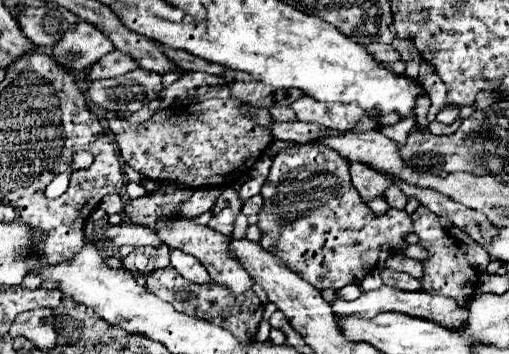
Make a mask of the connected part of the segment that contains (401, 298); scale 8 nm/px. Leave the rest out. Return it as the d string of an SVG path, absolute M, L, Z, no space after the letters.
M382 285L380 289L376 291L368 291L368 293L362 293L360 299L356 301L342 301L342 299L336 299L332 303L332 311L336 317L344 317L344 315L356 315L356 317L374 317L378 313L384 313L384 311L396 311L396 313L404 313L404 315L410 315L410 317L418 317L418 319L428 319L432 323L438 323L442 327L450 327L450 329L460 329L466 325L466 319L468 319L468 309L466 307L460 307L454 299L450 297L440 297L440 295L428 295L424 291L414 291L414 293L404 293L400 289L392 289L388 285Z

